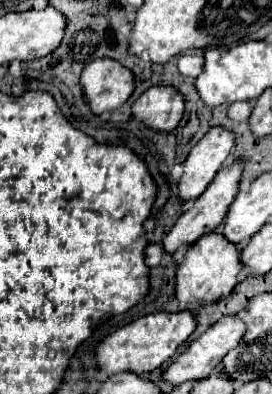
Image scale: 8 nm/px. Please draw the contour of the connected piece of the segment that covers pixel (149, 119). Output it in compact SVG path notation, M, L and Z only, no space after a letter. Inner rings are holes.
M155 85L149 87L131 107L133 119L145 123L145 127L169 133L183 117L183 97L175 87Z

